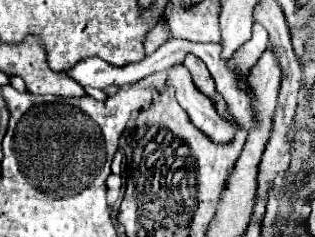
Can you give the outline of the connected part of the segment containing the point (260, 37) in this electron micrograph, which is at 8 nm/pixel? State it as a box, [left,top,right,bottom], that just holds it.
[230,22,268,74]

